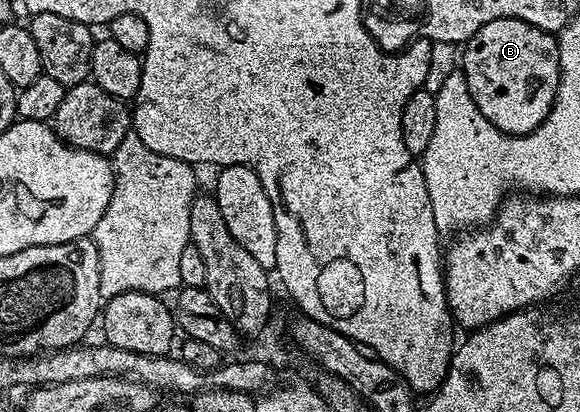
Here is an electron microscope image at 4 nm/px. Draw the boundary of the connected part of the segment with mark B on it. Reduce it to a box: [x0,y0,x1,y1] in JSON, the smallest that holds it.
[460,18,561,136]

